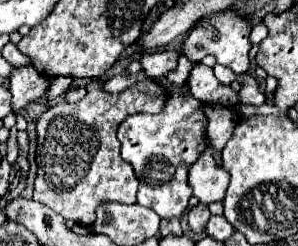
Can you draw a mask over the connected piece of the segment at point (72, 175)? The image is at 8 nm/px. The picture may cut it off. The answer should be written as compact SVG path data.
M151 78L137 82L119 94L107 94L101 86L103 84L97 80L89 82L83 100L55 104L37 120L37 178L33 200L81 226L93 226L95 210L103 202L137 202L135 192L139 182L133 168L121 158L117 128L135 112L161 112L167 100L167 90Z

